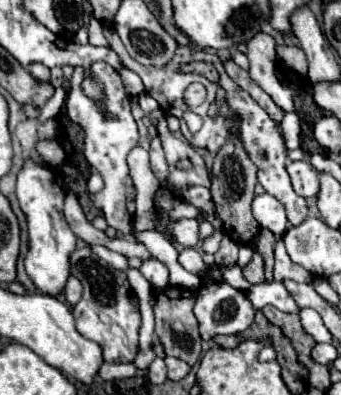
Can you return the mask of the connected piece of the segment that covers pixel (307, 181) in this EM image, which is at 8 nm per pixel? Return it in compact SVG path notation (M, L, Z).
M300 160L300 162L286 162L286 172L290 176L292 188L296 194L310 198L318 194L318 170L308 162L308 160Z

